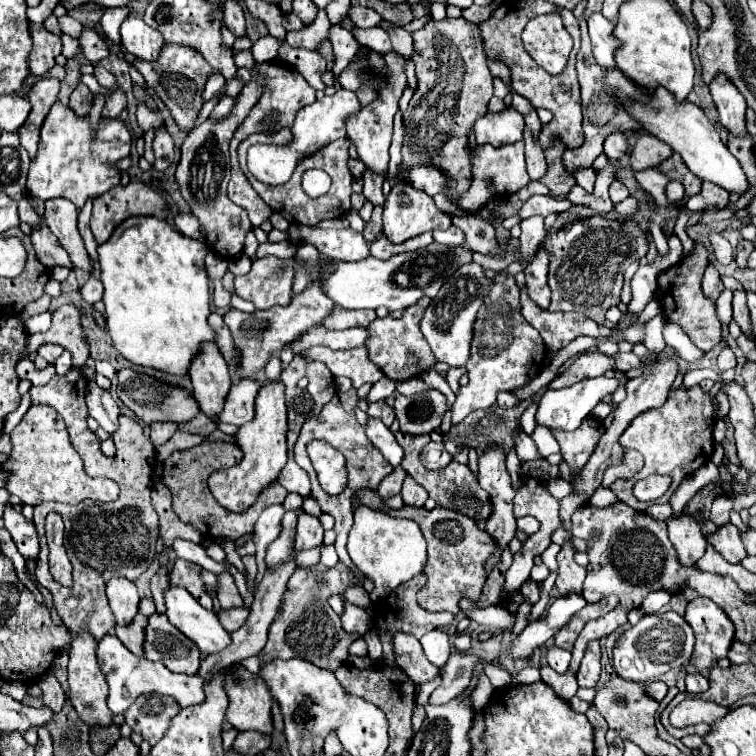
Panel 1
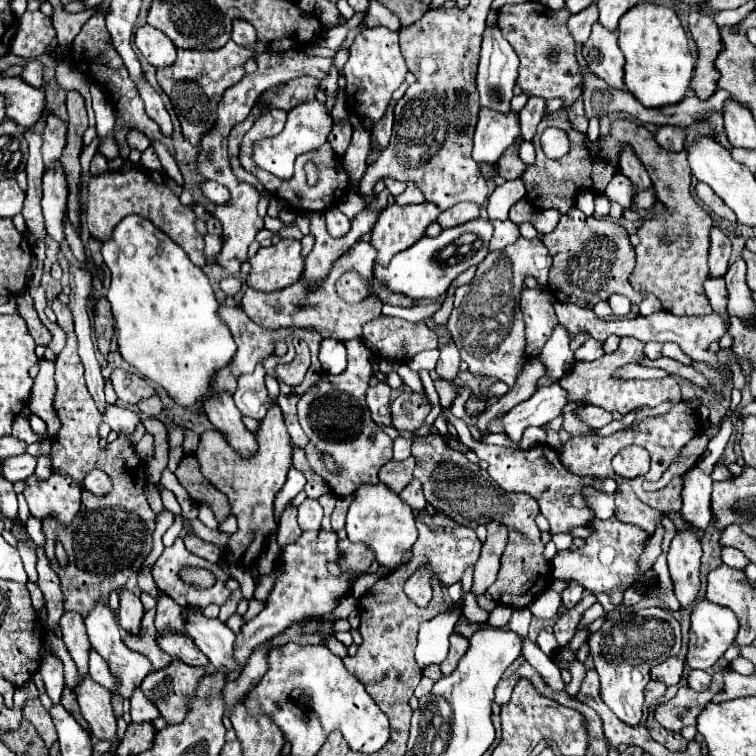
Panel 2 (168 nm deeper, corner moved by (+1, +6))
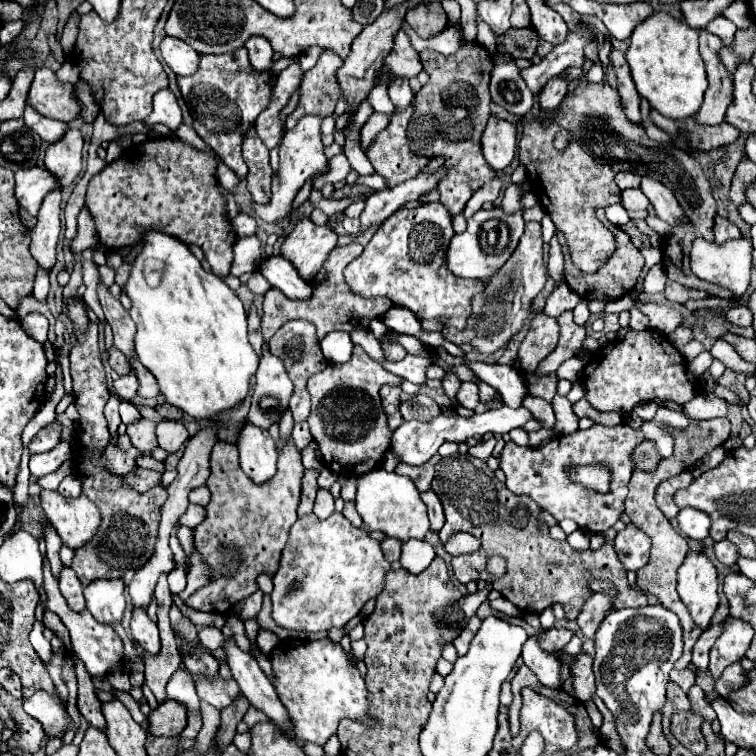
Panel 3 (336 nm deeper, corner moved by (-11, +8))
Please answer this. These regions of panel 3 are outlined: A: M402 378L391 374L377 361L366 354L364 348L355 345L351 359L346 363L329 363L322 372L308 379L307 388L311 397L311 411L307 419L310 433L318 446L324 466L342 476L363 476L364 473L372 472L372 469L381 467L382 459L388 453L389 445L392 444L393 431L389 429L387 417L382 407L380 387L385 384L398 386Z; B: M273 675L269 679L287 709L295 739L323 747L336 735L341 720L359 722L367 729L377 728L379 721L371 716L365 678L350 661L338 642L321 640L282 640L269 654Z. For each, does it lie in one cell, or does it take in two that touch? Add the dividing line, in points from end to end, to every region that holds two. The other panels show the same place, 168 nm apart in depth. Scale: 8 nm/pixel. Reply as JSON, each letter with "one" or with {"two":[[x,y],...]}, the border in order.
{"A":"one","B":"one"}

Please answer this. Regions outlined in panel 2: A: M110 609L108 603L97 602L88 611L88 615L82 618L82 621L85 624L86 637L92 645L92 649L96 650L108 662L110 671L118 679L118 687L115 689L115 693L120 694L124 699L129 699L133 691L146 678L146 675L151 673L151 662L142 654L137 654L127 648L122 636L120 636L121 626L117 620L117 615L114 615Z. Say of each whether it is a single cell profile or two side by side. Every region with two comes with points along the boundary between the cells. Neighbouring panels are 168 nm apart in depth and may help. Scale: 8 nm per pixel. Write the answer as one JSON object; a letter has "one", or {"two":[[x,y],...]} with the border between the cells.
{"A":"one"}

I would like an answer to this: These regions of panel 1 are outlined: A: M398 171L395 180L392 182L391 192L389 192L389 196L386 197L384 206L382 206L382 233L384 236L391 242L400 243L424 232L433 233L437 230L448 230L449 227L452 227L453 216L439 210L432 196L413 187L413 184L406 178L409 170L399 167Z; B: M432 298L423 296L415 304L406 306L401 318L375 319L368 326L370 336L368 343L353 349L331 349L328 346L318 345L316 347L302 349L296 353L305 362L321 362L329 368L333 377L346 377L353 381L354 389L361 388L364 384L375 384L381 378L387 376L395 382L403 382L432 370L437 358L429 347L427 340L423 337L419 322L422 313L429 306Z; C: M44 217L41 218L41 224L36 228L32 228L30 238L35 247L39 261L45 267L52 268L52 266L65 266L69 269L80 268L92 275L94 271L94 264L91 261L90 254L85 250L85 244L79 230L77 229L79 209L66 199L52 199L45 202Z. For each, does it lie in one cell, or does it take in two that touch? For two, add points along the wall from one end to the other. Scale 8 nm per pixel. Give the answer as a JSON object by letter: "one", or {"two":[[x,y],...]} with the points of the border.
{"A":"one","B":{"two":[[364,345],[368,357],[384,374]]},"C":{"two":[[44,217],[44,221],[74,267]]}}

